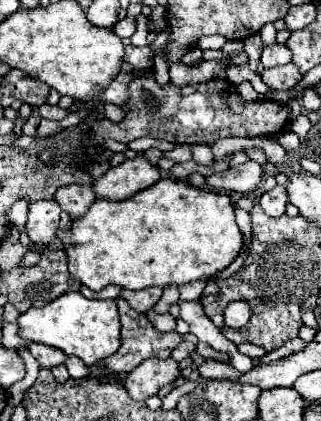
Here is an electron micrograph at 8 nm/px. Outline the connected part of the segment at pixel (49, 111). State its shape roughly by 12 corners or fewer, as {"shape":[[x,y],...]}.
{"shape":[[41,104],[39,114],[47,120],[63,120],[65,108]]}

